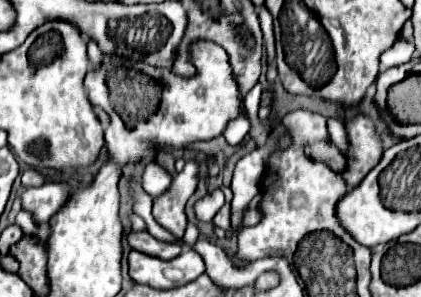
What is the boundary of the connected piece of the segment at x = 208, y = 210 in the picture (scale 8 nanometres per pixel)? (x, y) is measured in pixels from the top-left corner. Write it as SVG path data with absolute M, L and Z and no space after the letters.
M218 188L211 193L208 193L205 197L202 197L202 199L196 201L196 205L194 205L194 217L196 217L198 221L210 223L210 221L212 221L210 217L214 217L216 211L219 211L224 203L224 193Z

